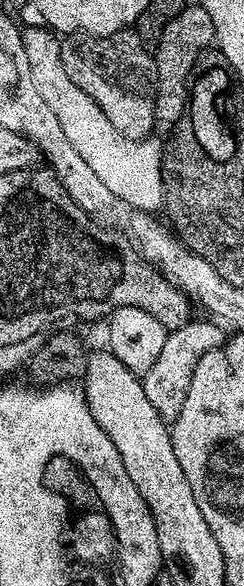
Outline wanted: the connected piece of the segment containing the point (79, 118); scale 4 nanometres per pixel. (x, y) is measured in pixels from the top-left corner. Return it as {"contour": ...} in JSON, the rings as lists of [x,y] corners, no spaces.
{"contour":[[[38,26],[25,27],[22,30],[22,43],[25,45],[25,55],[28,58],[29,69],[32,70],[34,85],[49,109],[56,114],[65,137],[72,142],[73,149],[84,158],[89,169],[97,174],[114,196],[135,208],[155,207],[161,197],[157,171],[159,145],[155,141],[139,145],[126,141],[125,135],[113,128],[113,123],[101,112],[101,107],[83,89],[74,85],[73,79],[66,73],[58,36],[48,28]]]}

